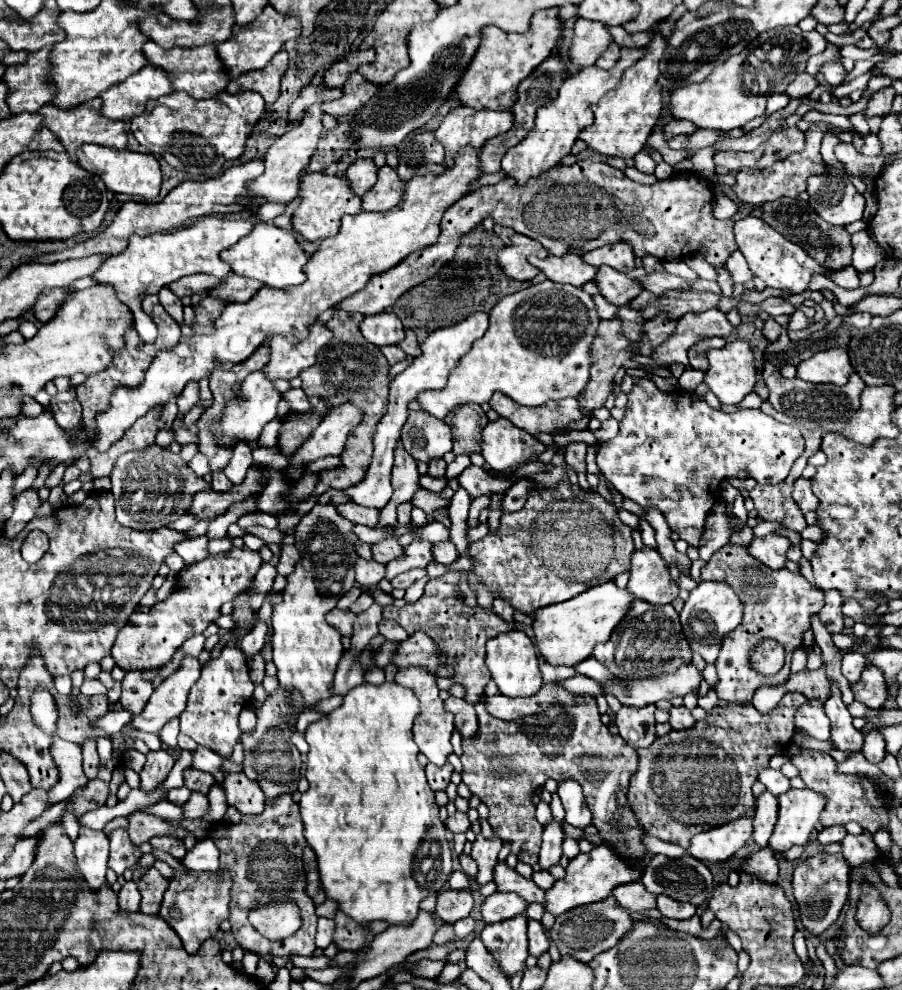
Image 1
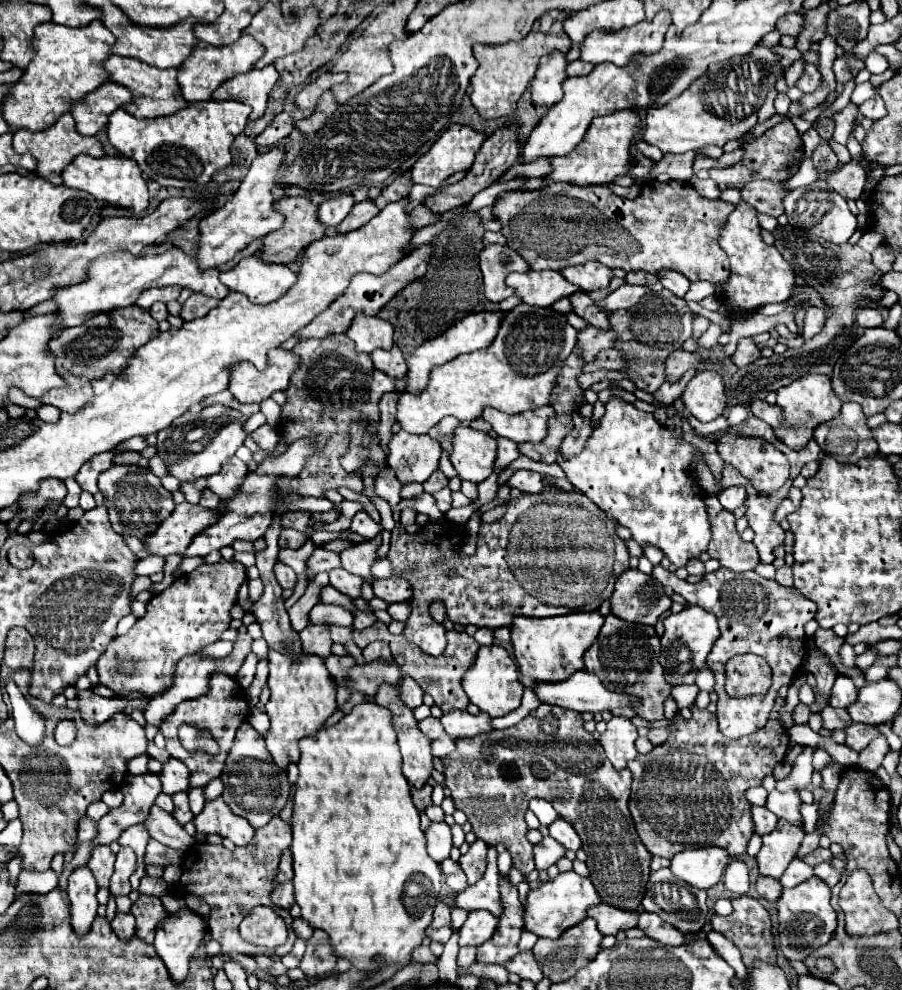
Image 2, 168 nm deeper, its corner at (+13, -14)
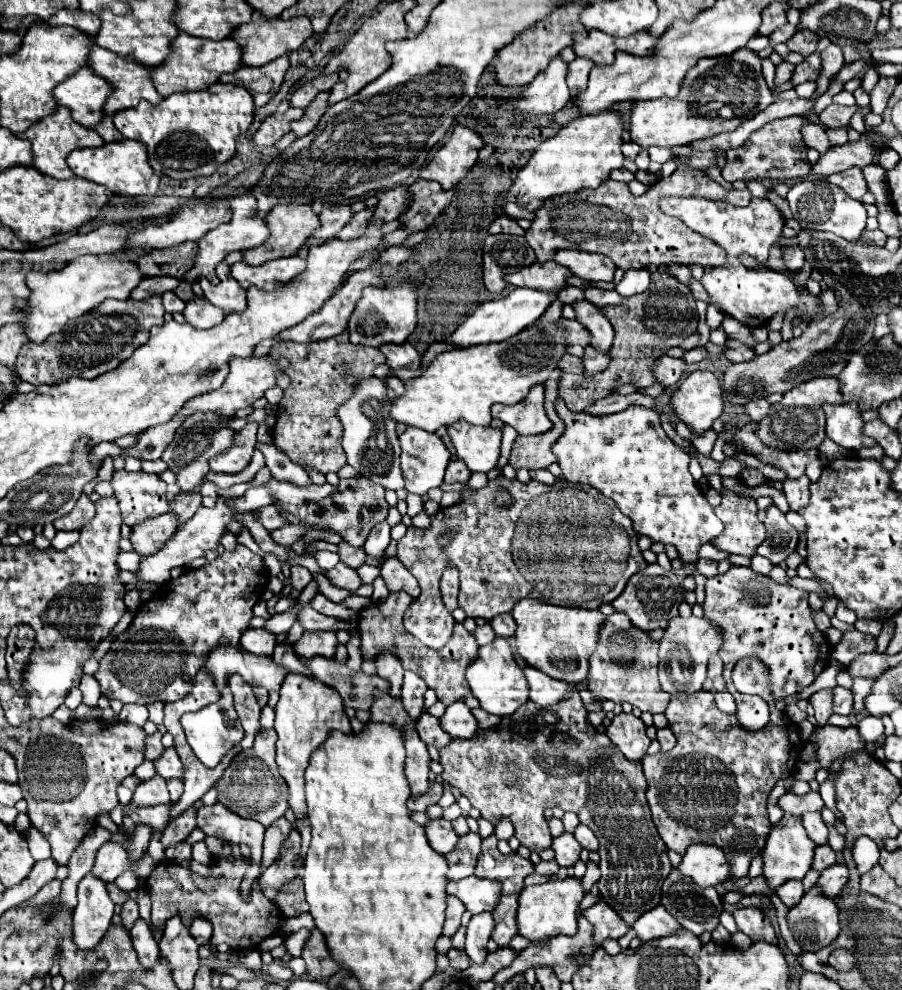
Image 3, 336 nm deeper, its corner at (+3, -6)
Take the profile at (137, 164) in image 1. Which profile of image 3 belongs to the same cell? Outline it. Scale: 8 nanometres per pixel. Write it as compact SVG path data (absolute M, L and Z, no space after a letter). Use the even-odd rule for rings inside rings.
M123 140L105 144L101 148L79 148L67 156L67 164L75 176L91 180L95 184L103 184L113 194L139 196L151 200L159 190L159 178L153 174L153 168L147 162L147 150L145 146L141 146L141 142Z

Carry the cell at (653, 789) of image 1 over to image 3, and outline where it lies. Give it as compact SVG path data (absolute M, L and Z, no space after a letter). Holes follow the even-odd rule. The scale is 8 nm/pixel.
M699 690L697 694L685 694L685 698L671 698L667 710L665 710L665 716L669 720L669 728L673 730L675 738L677 738L677 744L673 750L669 752L659 752L659 754L645 754L645 758L641 760L643 764L643 772L645 772L645 778L647 778L647 800L649 800L649 808L651 808L651 818L659 830L659 836L661 840L667 844L669 850L675 850L677 854L685 854L685 848L689 844L695 844L695 842L703 842L703 844L715 844L715 846L721 846L727 854L727 860L731 864L731 876L733 878L741 878L741 876L747 876L749 872L749 862L751 858L763 850L765 846L765 840L767 840L767 834L771 830L771 824L767 820L767 800L769 800L769 792L773 790L775 782L779 778L787 778L793 774L795 770L795 764L799 760L799 748L803 746L801 744L801 738L799 738L799 728L793 724L790 719L785 717L775 705L776 700L773 696L769 696L769 708L770 708L770 721L767 726L757 732L749 732L749 730L743 730L739 728L739 722L735 716L729 716L729 714L723 714L717 706L715 706L715 700L713 700L713 694L707 692L707 690Z

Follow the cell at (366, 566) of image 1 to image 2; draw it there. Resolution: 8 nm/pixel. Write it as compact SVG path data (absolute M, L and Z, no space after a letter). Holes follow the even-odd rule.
M343 568L329 570L329 578L331 578L331 586L337 588L341 594L345 594L345 596L349 596L349 598L359 598L359 596L361 596L363 578L355 576L355 574L349 574L349 572L343 570Z

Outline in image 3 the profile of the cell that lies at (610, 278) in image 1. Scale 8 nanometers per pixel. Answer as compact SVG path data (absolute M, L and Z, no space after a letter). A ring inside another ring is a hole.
M577 300L573 304L575 312L577 312L577 320L589 330L591 334L591 346L595 346L601 352L607 352L611 348L613 342L613 326L609 322L609 318L605 318L605 314L601 314L599 306L591 306L589 300Z

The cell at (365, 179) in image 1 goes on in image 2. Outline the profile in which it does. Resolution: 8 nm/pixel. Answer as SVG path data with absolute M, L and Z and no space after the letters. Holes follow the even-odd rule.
M339 194L327 202L321 204L319 208L319 222L325 226L325 228L337 228L345 216L349 214L353 206L353 196L351 194Z

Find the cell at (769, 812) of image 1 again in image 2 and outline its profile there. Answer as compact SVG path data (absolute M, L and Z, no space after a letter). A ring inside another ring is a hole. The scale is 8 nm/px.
M753 806L753 822L755 822L755 830L757 830L757 834L765 836L765 834L769 834L769 832L775 830L779 818L777 818L771 810L767 810L767 808Z

